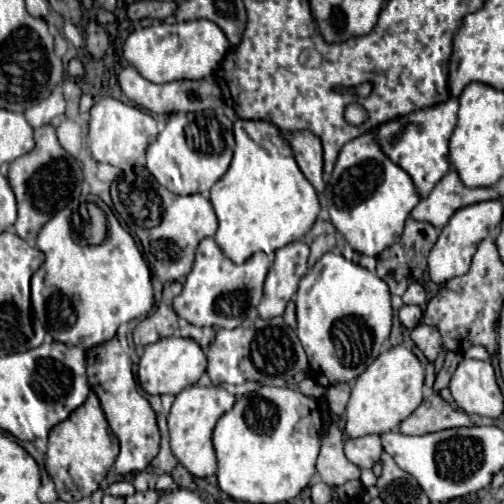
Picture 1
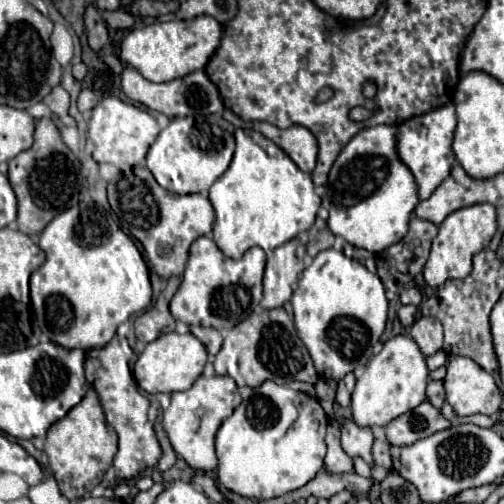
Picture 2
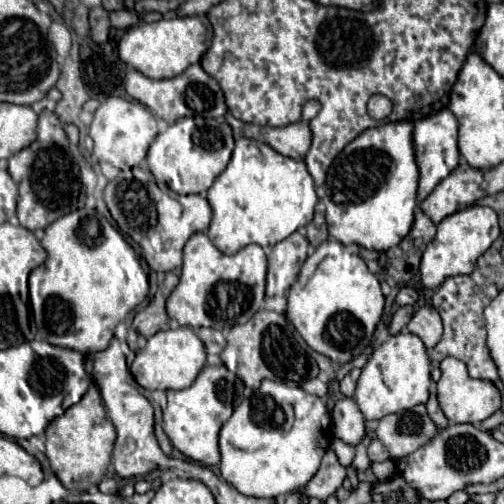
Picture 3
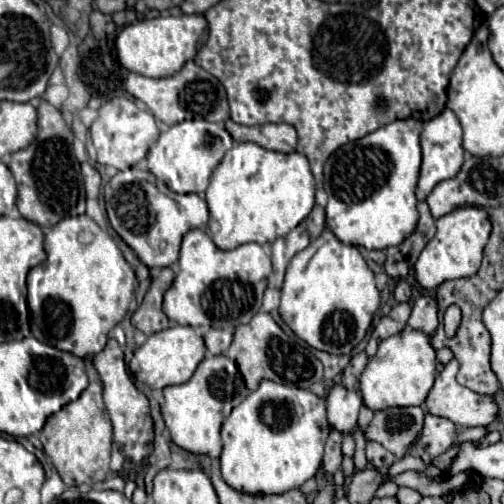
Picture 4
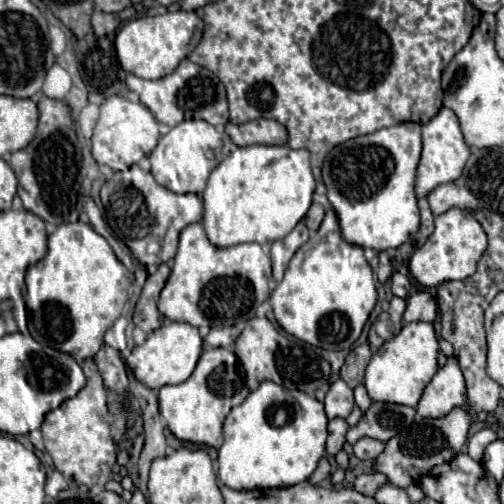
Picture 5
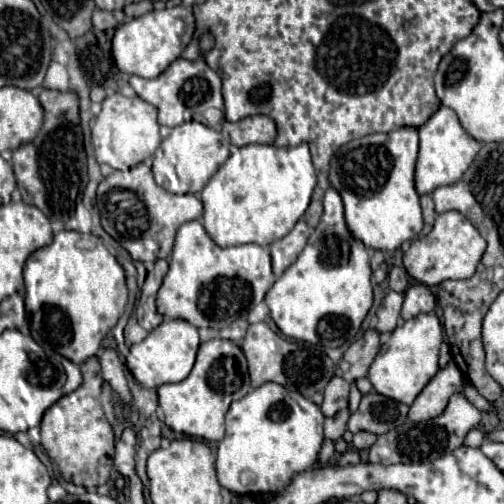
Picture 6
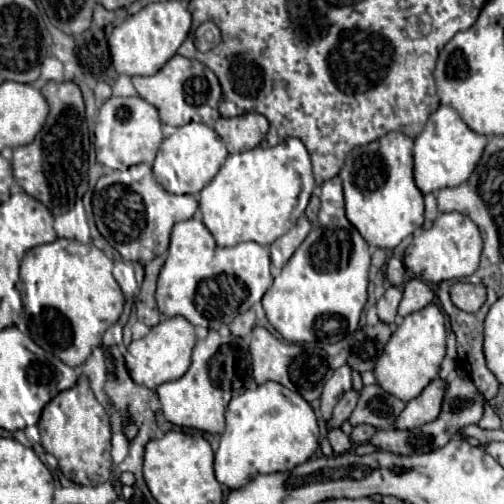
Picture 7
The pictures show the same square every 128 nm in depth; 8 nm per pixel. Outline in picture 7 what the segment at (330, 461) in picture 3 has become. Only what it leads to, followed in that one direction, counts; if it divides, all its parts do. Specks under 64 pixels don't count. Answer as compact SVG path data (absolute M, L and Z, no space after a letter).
M348 390L348 392L340 398L340 402L336 404L334 414L332 414L332 420L328 422L328 426L330 426L330 428L338 428L344 420L348 420L348 416L352 414L356 402L358 402L358 392L356 392L356 390Z

